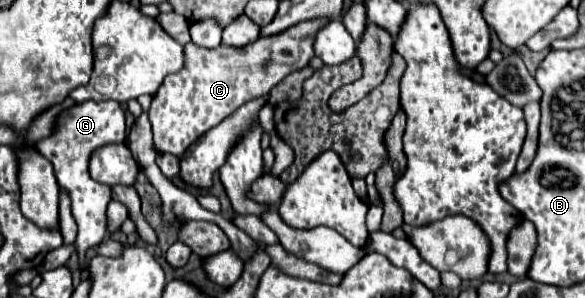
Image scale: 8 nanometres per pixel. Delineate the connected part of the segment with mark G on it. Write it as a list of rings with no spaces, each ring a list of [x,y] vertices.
[[[106,100],[106,102],[80,102],[72,108],[66,108],[60,112],[60,116],[54,122],[54,132],[42,140],[36,142],[38,152],[48,158],[54,166],[54,174],[58,184],[68,192],[72,202],[72,214],[78,222],[78,238],[76,238],[76,252],[84,256],[84,252],[100,244],[108,230],[108,218],[106,218],[106,206],[110,202],[110,186],[98,184],[90,176],[90,158],[96,148],[124,142],[126,138],[126,124],[124,124],[124,112],[118,102]]]

